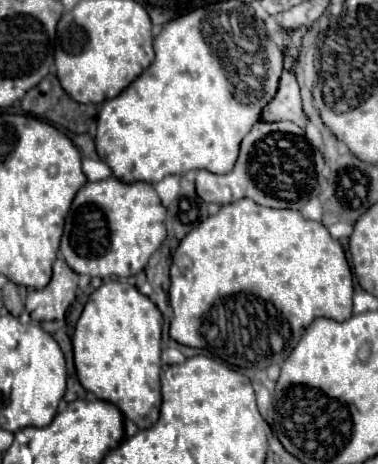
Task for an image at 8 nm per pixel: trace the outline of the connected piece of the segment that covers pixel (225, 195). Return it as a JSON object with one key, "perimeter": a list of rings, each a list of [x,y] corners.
{"perimeter":[[[258,121],[242,139],[240,157],[234,169],[226,175],[198,171],[196,193],[206,203],[226,205],[242,197],[250,197],[264,207],[300,211],[312,195],[320,195],[320,191],[324,189],[324,181],[324,159],[318,159],[316,149],[306,139],[302,127],[290,121]]]}

